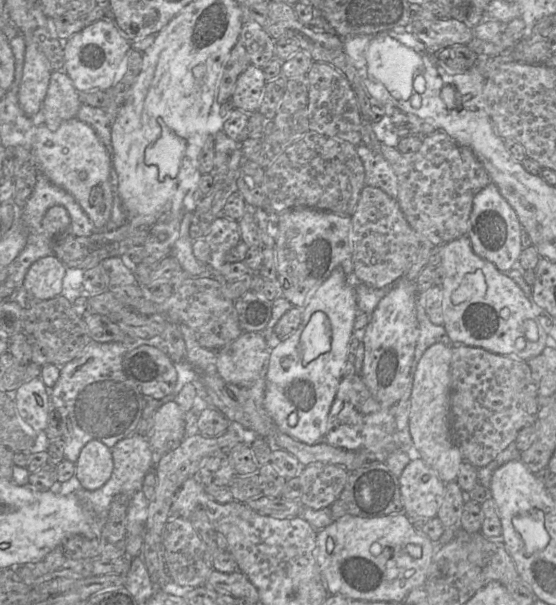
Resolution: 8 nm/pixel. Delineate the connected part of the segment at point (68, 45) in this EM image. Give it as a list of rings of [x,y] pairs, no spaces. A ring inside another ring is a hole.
[[[100,19],[86,25],[63,43],[64,72],[79,93],[95,90],[107,91],[112,87],[119,65],[130,49],[132,49],[131,42],[114,22]]]

